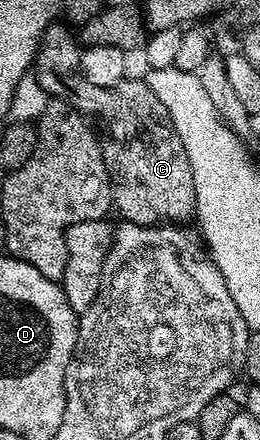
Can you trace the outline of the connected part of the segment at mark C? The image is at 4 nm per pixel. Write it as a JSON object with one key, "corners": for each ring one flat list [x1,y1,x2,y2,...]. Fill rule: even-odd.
{"corners":[[62,22,48,25,46,33,42,35,42,44,34,55,32,76,38,79,38,84,47,92,47,97,71,104,100,133,102,157,110,175,112,204,116,212,118,208,121,219,127,224,138,224,142,228,161,226,167,222,186,222,182,220,189,216,191,219,195,215,196,206,196,182,192,182,192,162,188,162,184,142,180,142,180,134,176,134,176,126,172,126,172,118,168,110,164,110,164,102,160,102,160,98,156,98,156,94,152,94,150,87,141,79,131,79,114,88,96,86,93,82,88,82,88,78,80,70,81,66,82,48,75,33]]}

